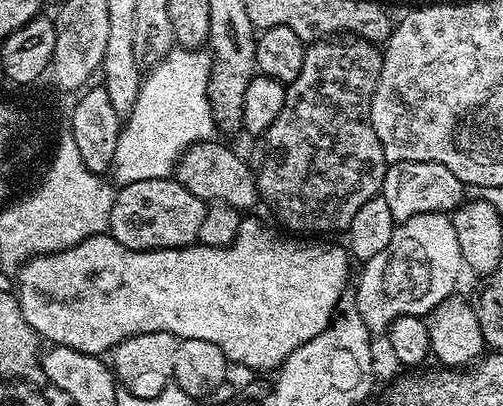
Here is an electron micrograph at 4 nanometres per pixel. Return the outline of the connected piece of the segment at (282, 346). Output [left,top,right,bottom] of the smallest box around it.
[17,217,353,371]

